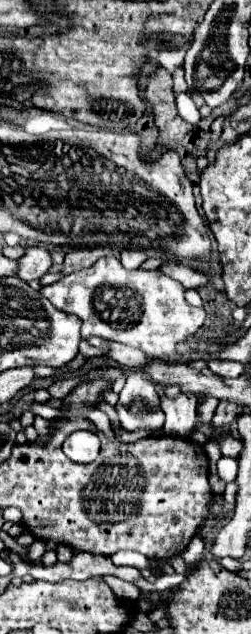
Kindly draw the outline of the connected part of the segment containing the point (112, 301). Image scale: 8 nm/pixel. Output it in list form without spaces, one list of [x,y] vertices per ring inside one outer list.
[[[101,257],[89,269],[75,271],[57,283],[45,285],[39,293],[57,309],[73,313],[83,321],[83,339],[99,335],[155,357],[177,355],[177,341],[193,335],[205,321],[203,309],[185,303],[185,287],[179,281],[159,275],[159,271],[127,271],[117,257]]]

